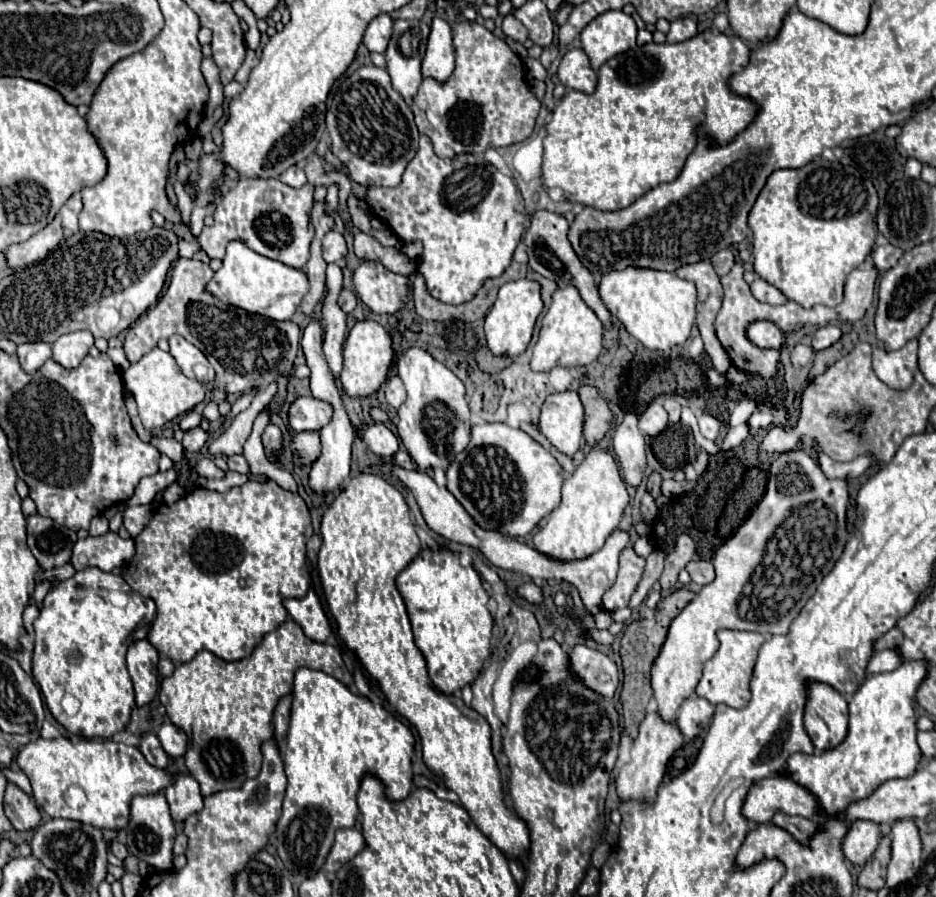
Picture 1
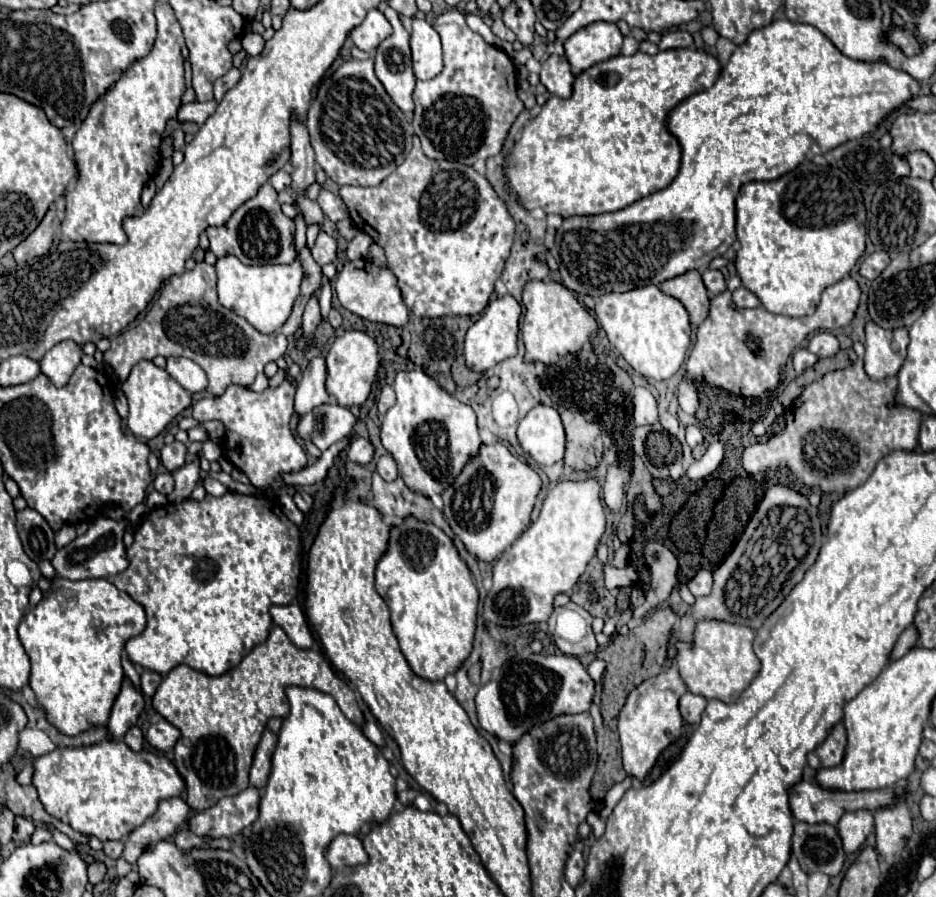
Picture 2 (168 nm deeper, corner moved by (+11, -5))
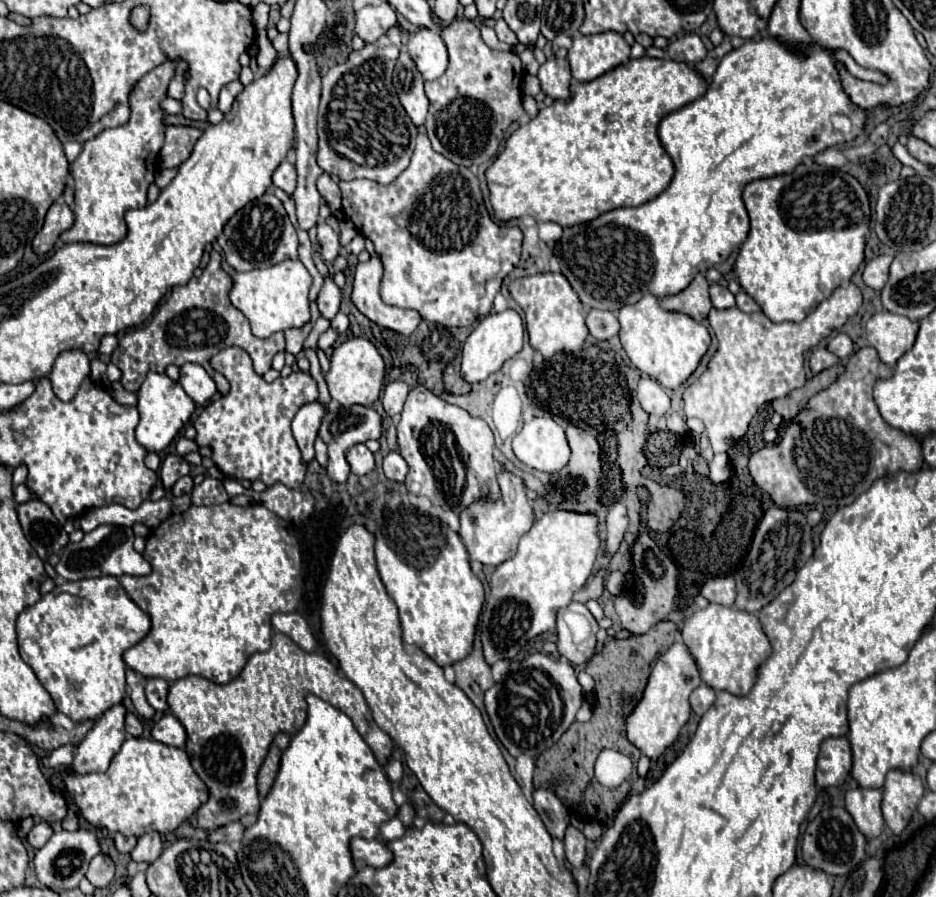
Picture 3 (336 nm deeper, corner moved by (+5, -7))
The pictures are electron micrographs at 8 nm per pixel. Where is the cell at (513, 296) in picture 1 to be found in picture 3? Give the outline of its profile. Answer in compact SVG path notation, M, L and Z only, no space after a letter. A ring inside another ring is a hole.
M515 310L505 312L493 312L485 316L479 326L469 334L465 346L463 346L463 362L461 362L461 374L467 382L477 384L485 380L489 374L497 372L503 362L513 358L523 348L523 320Z

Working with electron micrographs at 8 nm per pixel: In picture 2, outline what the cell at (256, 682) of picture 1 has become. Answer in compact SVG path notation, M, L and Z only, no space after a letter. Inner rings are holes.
M275 626L269 632L267 642L255 646L241 660L239 666L235 666L233 670L229 670L221 676L207 676L203 672L197 672L197 670L181 664L163 678L161 686L157 688L157 692L153 696L153 708L181 732L181 738L173 748L173 760L175 760L177 770L181 772L181 776L187 782L187 804L191 810L207 810L207 808L215 806L221 798L239 794L249 786L249 770L251 770L253 754L255 754L255 748L267 726L267 720L285 718L289 714L289 702L285 696L287 686L303 686L303 688L313 688L323 694L329 694L329 696L333 696L337 706L343 710L343 714L353 724L357 724L357 726L365 724L363 712L359 710L357 700L355 700L355 692L347 686L347 682L343 682L341 678L335 676L335 672L331 670L325 656L317 650L297 648L279 626Z

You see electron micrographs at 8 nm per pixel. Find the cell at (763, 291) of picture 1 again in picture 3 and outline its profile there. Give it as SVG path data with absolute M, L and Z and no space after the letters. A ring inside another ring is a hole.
M741 290L741 292L735 294L735 298L737 298L737 308L739 308L741 312L747 312L747 314L749 314L749 312L757 312L757 310L759 310L757 302L755 302L747 292Z

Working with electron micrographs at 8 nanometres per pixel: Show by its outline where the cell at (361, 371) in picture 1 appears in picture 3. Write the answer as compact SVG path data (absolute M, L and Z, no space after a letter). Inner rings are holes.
M351 338L335 346L331 354L331 368L325 378L331 398L337 400L341 406L353 406L353 404L371 406L381 394L383 376L385 376L385 364L377 348L367 338Z

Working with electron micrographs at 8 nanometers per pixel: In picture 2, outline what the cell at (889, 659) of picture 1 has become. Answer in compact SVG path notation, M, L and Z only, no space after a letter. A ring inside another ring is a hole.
M911 624L911 626L899 636L899 642L897 642L897 646L893 648L893 652L891 652L891 660L897 660L897 658L901 658L903 654L907 654L907 652L915 646L917 638L919 638L919 632L917 632L917 628Z

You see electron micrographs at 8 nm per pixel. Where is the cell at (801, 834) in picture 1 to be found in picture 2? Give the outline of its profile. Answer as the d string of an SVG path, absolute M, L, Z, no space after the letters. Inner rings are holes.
M797 822L793 834L793 854L805 872L823 872L827 876L837 876L845 862L845 850L837 826L825 822Z

